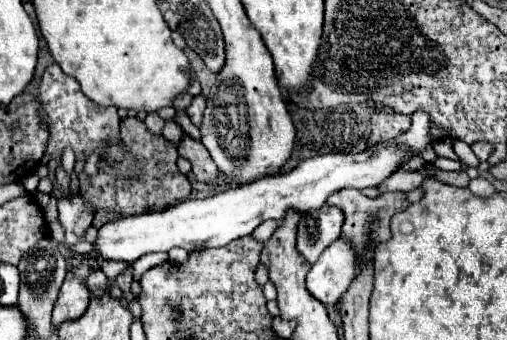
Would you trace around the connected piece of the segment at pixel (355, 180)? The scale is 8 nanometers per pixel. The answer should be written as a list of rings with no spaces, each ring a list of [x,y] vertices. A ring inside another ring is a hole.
[[[416,112],[412,126],[408,128],[406,134],[402,134],[402,138],[390,140],[386,144],[382,142],[370,148],[368,152],[314,156],[300,162],[292,172],[266,176],[260,178],[258,182],[252,182],[250,186],[228,188],[226,192],[220,192],[204,200],[184,200],[162,212],[148,212],[140,216],[112,220],[98,230],[98,240],[94,246],[104,260],[126,260],[126,262],[134,262],[150,252],[168,252],[174,246],[184,248],[188,252],[226,246],[236,238],[248,236],[258,224],[262,224],[268,218],[282,220],[288,210],[310,212],[322,208],[328,196],[334,194],[336,190],[342,188],[362,190],[368,186],[378,186],[390,174],[394,174],[404,160],[412,158],[416,152],[432,144],[432,138],[428,134],[428,122],[430,122],[428,114]],[[394,144],[404,144],[406,150],[396,150]]]

